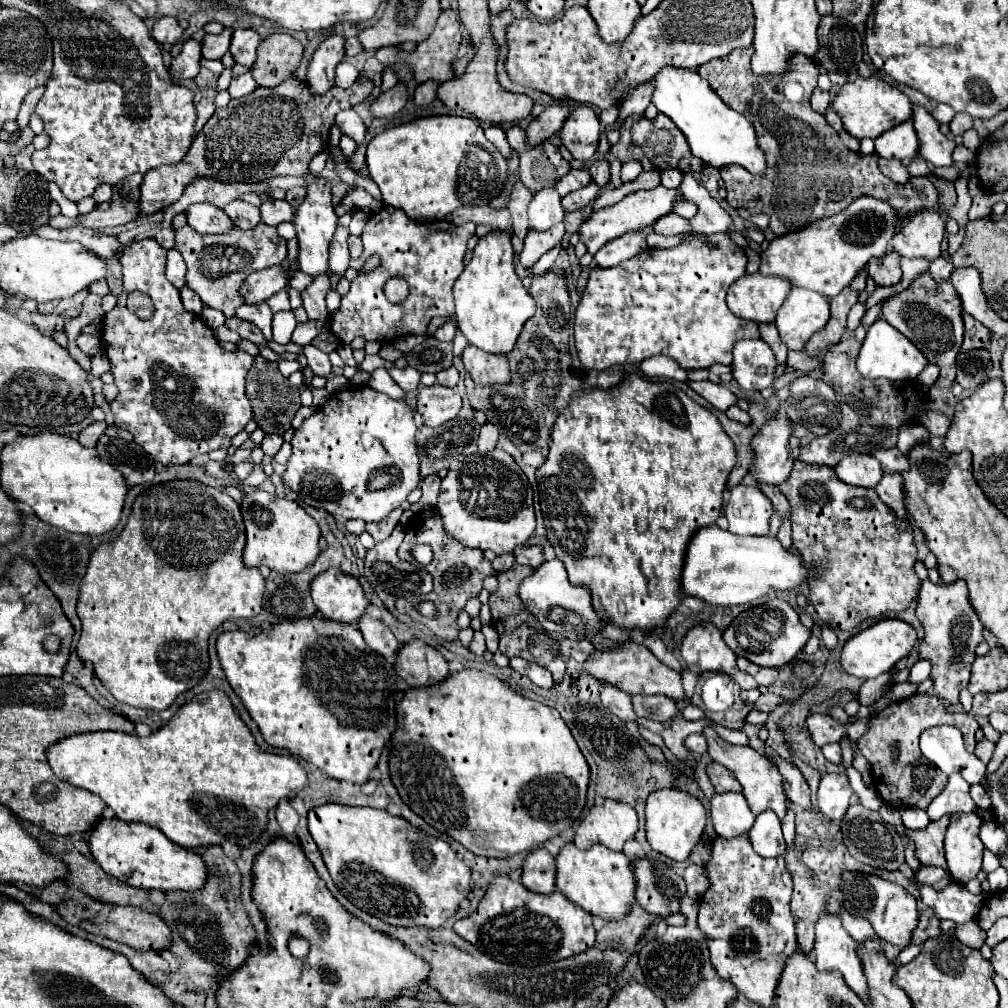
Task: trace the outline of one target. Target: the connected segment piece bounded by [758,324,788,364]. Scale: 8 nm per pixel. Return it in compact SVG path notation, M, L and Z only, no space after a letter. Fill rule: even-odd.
M760 324L760 338L772 348L778 364L786 364L786 354L788 354L788 348L784 346L784 342L780 340L778 336L778 330L774 324Z

